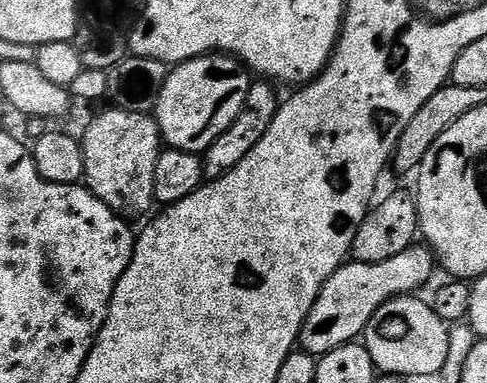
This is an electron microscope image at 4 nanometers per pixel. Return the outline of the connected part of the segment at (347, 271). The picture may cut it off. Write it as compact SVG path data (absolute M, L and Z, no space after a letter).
M424 246L407 248L402 254L394 254L394 258L386 258L386 262L341 264L326 286L322 286L310 314L306 314L306 322L300 331L299 347L319 358L330 354L330 350L338 350L338 346L359 341L378 306L396 296L421 291L419 288L432 276L432 264L434 268L433 253Z

